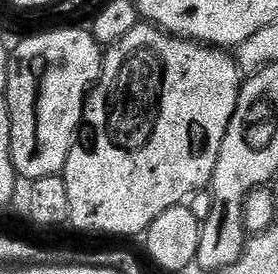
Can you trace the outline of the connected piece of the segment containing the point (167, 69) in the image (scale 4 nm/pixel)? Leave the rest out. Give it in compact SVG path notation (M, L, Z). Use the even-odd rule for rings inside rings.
M135 25L129 35L104 52L103 73L87 94L83 124L61 174L69 199L69 225L83 233L143 235L161 211L184 204L198 189L206 190L225 131L233 119L240 88L241 70L230 52L175 37L158 25Z

